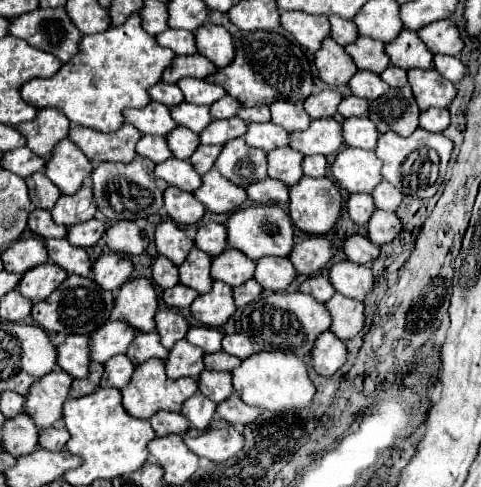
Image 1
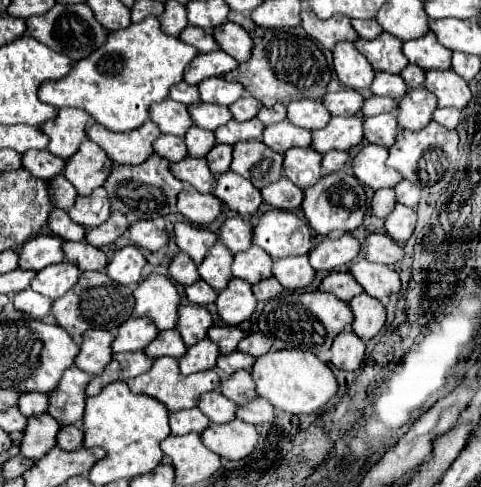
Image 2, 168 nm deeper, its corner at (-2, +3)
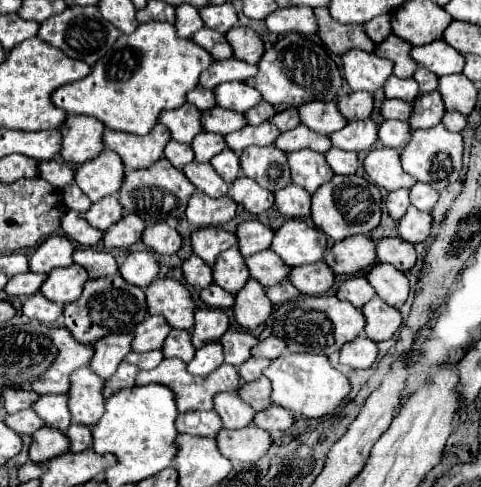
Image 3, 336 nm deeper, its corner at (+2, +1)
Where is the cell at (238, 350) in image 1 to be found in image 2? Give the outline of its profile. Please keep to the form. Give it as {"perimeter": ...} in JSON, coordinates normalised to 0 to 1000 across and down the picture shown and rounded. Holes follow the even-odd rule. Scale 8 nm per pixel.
{"perimeter":[[[518,684],[514,696],[505,696],[505,704],[497,704],[497,721],[505,725],[518,725],[518,729],[530,729],[530,733],[543,733],[551,725],[559,725],[563,717],[563,696],[547,684]]]}

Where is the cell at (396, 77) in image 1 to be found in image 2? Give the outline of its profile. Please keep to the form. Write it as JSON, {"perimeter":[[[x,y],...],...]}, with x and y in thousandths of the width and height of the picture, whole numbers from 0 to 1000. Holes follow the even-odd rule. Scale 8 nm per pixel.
{"perimeter":[[[846,133],[834,150],[834,158],[842,162],[846,179],[879,179],[884,175],[884,142],[863,138],[863,133]]]}

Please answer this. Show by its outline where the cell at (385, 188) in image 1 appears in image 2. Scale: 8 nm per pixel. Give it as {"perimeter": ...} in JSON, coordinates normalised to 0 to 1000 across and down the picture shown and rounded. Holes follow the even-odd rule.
{"perimeter":[[[838,372],[821,384],[821,396],[825,396],[825,413],[846,421],[846,425],[863,425],[871,421],[871,409],[875,409],[875,388],[867,380],[859,380],[854,372]]]}

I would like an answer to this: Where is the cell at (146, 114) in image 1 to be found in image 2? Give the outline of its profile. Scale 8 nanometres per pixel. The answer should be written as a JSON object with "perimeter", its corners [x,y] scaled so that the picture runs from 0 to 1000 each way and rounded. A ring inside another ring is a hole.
{"perimeter":[[[343,203],[339,211],[318,211],[310,240],[318,253],[331,257],[335,273],[356,273],[368,281],[380,281],[389,265],[401,257],[389,216],[368,211],[360,203]]]}

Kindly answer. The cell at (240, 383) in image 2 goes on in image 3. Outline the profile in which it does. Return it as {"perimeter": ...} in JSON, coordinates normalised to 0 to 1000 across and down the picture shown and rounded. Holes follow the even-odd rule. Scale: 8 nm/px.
{"perimeter":[[[538,774],[530,782],[518,782],[518,786],[505,786],[497,791],[493,799],[493,811],[514,823],[530,844],[547,844],[563,832],[563,786],[555,774]]]}

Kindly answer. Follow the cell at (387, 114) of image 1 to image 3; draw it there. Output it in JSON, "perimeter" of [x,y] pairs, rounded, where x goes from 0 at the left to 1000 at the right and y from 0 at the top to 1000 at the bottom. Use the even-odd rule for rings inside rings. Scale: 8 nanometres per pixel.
{"perimeter":[[[913,187],[904,191],[875,191],[867,195],[867,203],[854,216],[854,240],[850,240],[850,257],[854,265],[888,265],[900,261],[917,248],[925,220],[917,207]]]}

